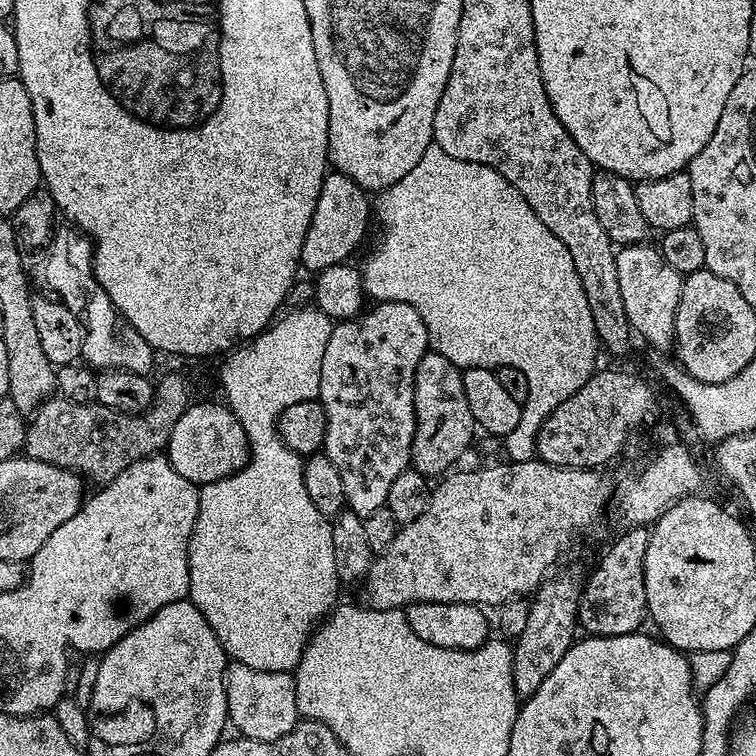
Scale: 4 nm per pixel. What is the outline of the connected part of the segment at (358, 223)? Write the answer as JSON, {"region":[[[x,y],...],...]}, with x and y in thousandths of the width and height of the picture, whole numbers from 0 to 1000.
{"region":[[[435,226],[415,272],[415,288],[410,288],[410,299],[405,304],[405,320],[399,320],[398,356],[403,361],[417,362],[437,352],[464,345],[471,327],[480,320],[487,307],[487,286],[489,291],[488,255],[466,235],[458,235],[458,230]]]}

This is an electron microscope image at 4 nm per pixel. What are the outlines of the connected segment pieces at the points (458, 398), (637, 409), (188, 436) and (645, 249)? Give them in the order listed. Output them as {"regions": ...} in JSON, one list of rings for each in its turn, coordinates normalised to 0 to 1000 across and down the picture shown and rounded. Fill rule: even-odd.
{"regions":[[[[565,464],[553,479],[546,513],[550,567],[542,614],[563,631],[582,632],[602,620],[614,597],[624,587],[630,560],[616,532],[616,516],[611,516],[612,499],[612,491],[603,487],[595,474],[585,474],[585,468],[578,466]]],[[[790,489],[783,499],[749,532],[743,532],[717,558],[717,569],[712,569],[709,601],[724,614],[745,619],[787,619],[798,620],[825,593],[825,586],[851,563],[862,561],[873,550],[873,529],[868,519],[847,497],[835,497],[831,492],[798,492]]],[[[250,533],[241,553],[235,553],[235,558],[230,558],[230,569],[225,569],[220,602],[222,610],[230,616],[230,622],[235,622],[235,627],[241,627],[241,632],[246,632],[253,640],[269,643],[278,638],[288,638],[328,615],[328,575],[325,569],[320,569],[317,560],[312,557],[310,546],[295,533],[259,533]]],[[[857,320],[828,323],[816,332],[817,380],[823,382],[823,405],[828,405],[828,421],[837,440],[869,460],[869,467],[878,468],[894,454],[897,394],[902,394],[905,366],[876,341],[872,327],[860,324]]]]}

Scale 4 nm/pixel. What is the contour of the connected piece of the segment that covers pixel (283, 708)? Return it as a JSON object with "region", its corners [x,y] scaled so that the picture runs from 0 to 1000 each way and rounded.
{"region":[[[303,877],[302,892],[296,896],[302,951],[324,979],[357,981],[384,971],[398,951],[392,922],[392,897],[386,889],[358,889],[336,886],[331,881]]]}

